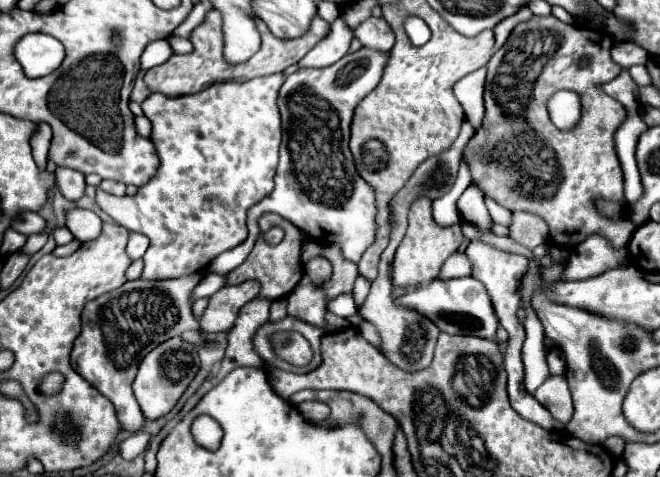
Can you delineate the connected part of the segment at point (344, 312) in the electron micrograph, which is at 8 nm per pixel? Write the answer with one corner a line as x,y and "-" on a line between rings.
339,295
335,301
331,301
329,309
331,309
333,313
341,315
341,317
351,317
351,315
355,315
357,311
355,311
355,303
349,301
349,299
351,299
351,295

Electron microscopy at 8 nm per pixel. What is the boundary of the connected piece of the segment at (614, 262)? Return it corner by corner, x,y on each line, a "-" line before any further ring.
591,235
569,257
569,265
563,271
563,279
587,279
605,273
611,267
617,267
627,259
627,251
613,251
605,237

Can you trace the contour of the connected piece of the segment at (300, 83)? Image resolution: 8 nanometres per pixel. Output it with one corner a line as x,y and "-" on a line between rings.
359,49
355,53
345,55
335,65
329,65
325,69
301,69
285,79
285,83
279,91
279,111
281,111
281,119
283,119
283,143
281,143
279,167
276,169
275,189
265,199
261,199
257,205
253,205
249,209
249,215
247,215
249,237
241,245
217,255
209,263
209,269
207,269
209,273
227,275
229,271
239,267
249,257
257,239
261,237
261,229
259,229
257,221
263,213
277,213
277,215
287,217
293,225
297,225
299,229
305,229
311,235
311,239
315,239
321,245
335,243
335,241
341,243
343,255
349,261
357,263
361,259
363,251
375,239
377,209
375,209
373,189
355,171
354,158
349,148
350,125
355,107
361,103
361,99
365,95
369,95
379,85
383,73
385,73
385,67
389,63
389,57
391,57
391,51

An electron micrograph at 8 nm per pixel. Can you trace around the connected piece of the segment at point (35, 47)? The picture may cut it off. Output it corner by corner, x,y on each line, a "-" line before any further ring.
29,33
17,43
15,57
27,77
43,77
61,65
65,49
51,35

